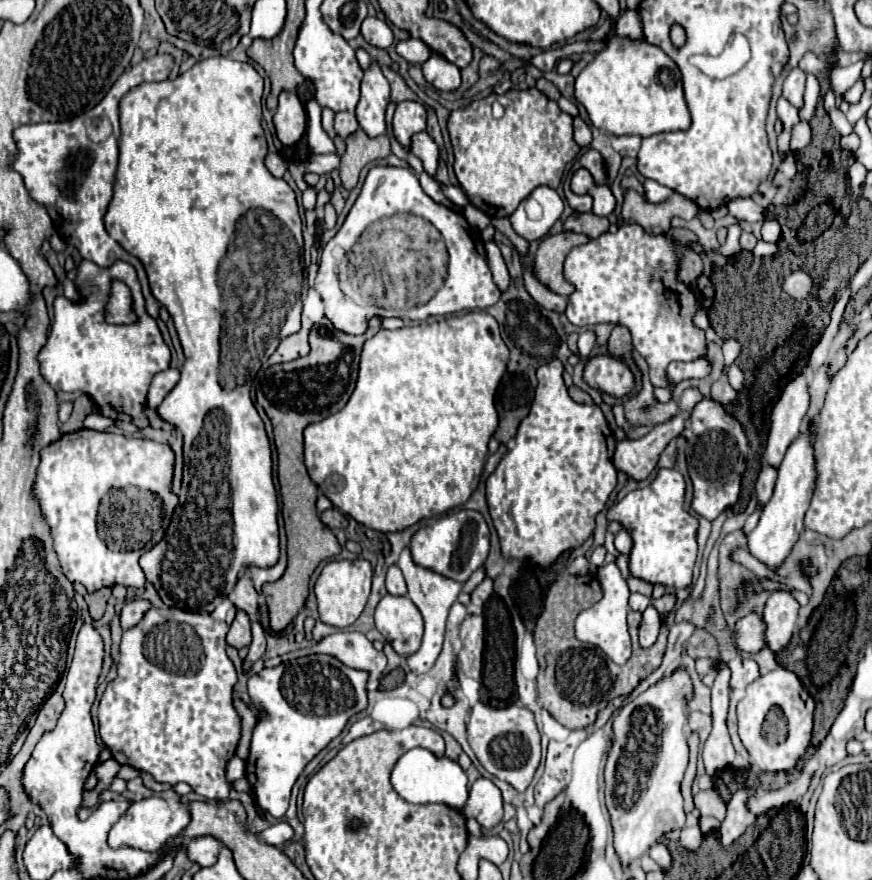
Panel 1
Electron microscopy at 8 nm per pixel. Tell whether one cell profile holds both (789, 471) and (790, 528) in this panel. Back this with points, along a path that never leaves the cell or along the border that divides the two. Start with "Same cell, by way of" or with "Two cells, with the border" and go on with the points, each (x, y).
Same cell, by way of (789, 500)

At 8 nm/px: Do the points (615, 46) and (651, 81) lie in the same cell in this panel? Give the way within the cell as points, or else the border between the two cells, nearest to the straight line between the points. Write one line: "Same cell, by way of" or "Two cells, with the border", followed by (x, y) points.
Same cell, by way of (633, 77)

